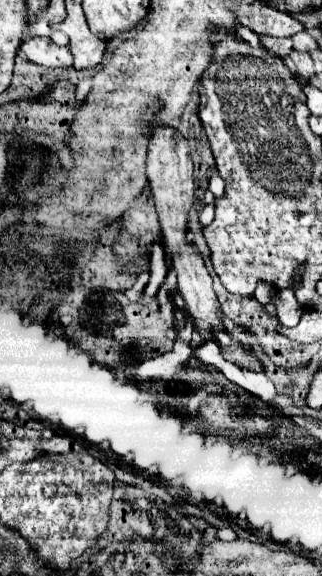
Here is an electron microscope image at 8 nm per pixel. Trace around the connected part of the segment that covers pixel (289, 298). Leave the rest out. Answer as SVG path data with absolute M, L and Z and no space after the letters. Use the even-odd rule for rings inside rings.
M281 291L281 295L275 297L277 303L277 317L283 325L287 327L295 327L301 319L301 305L297 303L297 299L293 299L293 291Z

